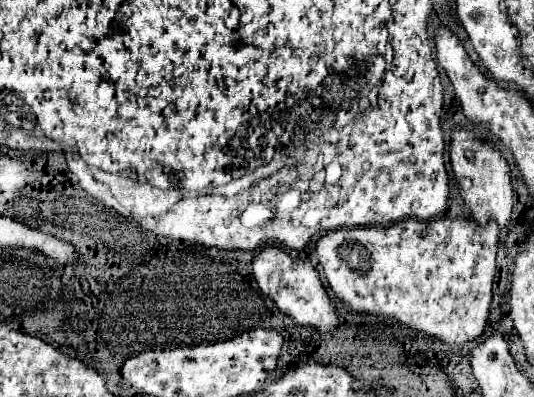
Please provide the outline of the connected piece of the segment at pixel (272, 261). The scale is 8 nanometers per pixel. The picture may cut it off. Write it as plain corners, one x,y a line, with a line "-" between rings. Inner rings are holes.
264,245
252,259
252,275
264,295
276,301
278,309
290,315
296,323
316,327
318,331
332,331
338,327
338,317
330,303
330,297
318,277
318,271
298,257
290,257
286,251
274,245

